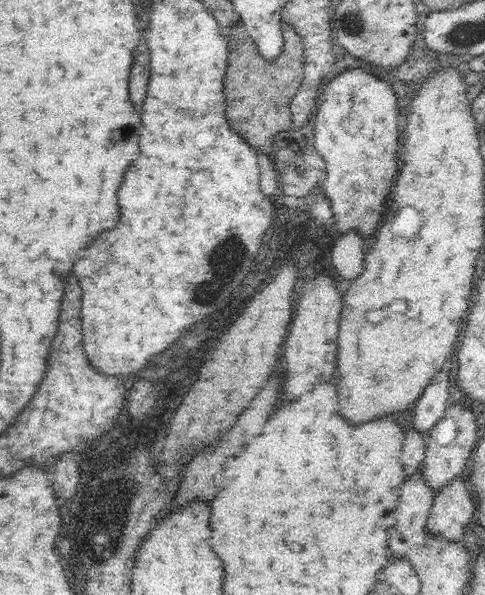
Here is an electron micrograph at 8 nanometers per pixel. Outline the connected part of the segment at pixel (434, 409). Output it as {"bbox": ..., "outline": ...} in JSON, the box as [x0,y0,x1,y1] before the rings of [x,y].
{"bbox":[413,368,450,443],"outline":[[[443,368],[435,379],[425,387],[422,397],[418,399],[418,403],[414,407],[413,427],[423,435],[425,443],[430,429],[444,415],[450,402],[448,400],[448,395],[450,395],[448,383],[450,383],[448,371]]]}

